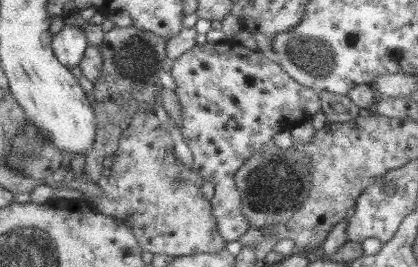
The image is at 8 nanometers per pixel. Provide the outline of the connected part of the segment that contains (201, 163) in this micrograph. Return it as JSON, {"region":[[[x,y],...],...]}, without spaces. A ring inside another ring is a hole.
{"region":[[[234,40],[196,44],[173,60],[170,72],[182,106],[182,138],[193,154],[192,169],[202,180],[214,184],[211,210],[219,234],[226,242],[238,241],[249,225],[240,210],[235,172],[277,132],[310,122],[321,111],[320,97],[290,78],[259,49],[248,49]]]}

